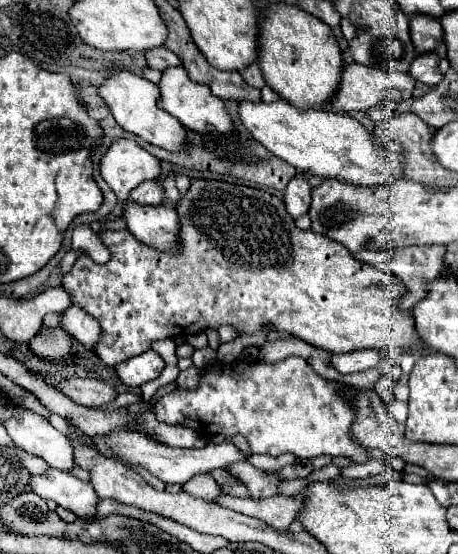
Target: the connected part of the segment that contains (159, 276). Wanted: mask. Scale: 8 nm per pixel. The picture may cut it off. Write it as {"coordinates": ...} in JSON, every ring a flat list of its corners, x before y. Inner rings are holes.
{"coordinates":[[193,180,191,188,187,190,187,194,181,198,181,202,177,204,177,214,181,218,181,254,179,256,169,256,163,252,157,252,141,242,137,242,137,238,133,238,133,234,129,234,127,230,121,232,101,232,99,238,103,240,103,244,111,250,111,260,107,264,95,264,89,254,83,254,73,268,69,270,69,274,65,274,63,278,63,288,67,288,67,292,71,294,73,302,79,304,81,308,85,308,91,316,95,316,101,324,101,338,95,346,97,356,107,364,107,366,117,366,137,354,143,354,151,348,153,340,163,340,163,338,185,338,189,334,197,334,203,332,207,328,219,328,223,324,233,324,239,328,241,334,253,334,257,330,261,330,267,324,273,324,275,330,293,334,317,348,323,348,327,352,355,352,361,348,375,348,375,350,399,350,399,352,413,352,413,350,421,350,425,348,423,342,417,338,415,326,413,326,413,316,409,310,401,308,401,296,407,292,405,284,401,282,401,278,397,278,395,274,391,274,389,270,379,270,371,264,359,262,351,256,349,250,345,250,345,246,341,246,339,242,333,242,331,238,325,238,321,234,313,234,311,230,299,230,293,222,293,218,287,214,283,202,265,192,265,190,257,190,257,188,247,188,247,186,235,186,229,182,217,182,217,180],[199,322,199,328,187,328,191,324]]}

